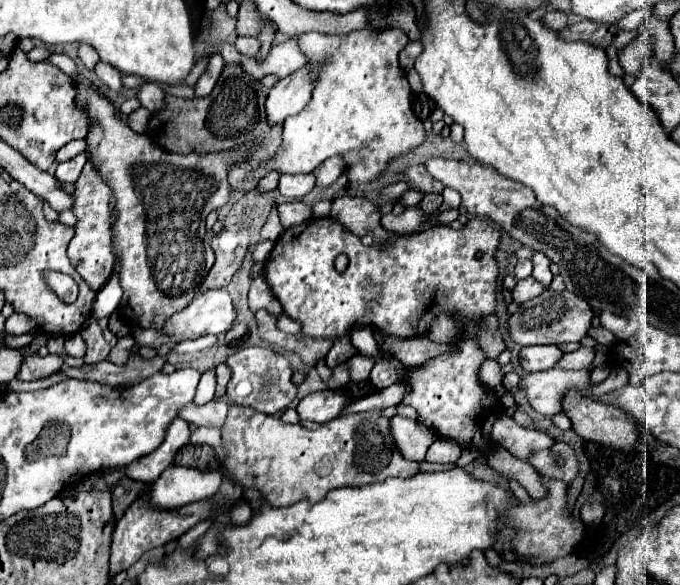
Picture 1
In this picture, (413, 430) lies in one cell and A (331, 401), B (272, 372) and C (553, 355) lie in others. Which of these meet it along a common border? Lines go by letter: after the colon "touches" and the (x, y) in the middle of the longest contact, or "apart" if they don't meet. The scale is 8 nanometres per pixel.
A: apart
B: apart
C: apart

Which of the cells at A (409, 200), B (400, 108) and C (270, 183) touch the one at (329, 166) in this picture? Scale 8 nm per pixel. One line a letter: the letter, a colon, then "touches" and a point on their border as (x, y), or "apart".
A: apart
B: touches (329, 158)
C: apart

